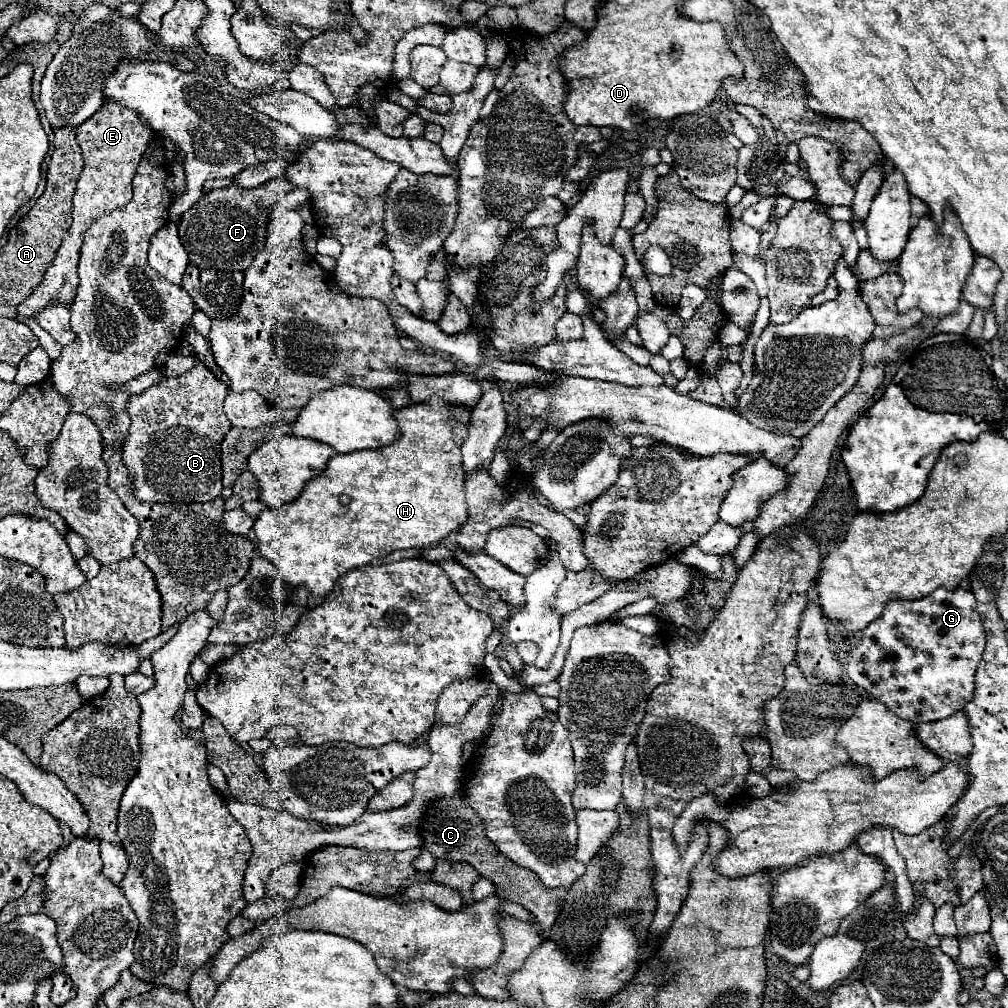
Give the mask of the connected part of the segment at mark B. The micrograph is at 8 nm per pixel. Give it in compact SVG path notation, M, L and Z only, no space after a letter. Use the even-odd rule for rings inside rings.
M197 363L179 377L165 377L161 383L131 395L129 417L131 427L123 443L123 463L129 469L133 493L147 503L207 503L221 495L221 441L231 429L223 411L227 397L225 383L221 383L203 363Z

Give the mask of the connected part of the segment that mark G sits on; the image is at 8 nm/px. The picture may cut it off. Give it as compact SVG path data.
M939 587L937 591L933 591L931 595L919 599L919 601L889 601L883 615L859 633L843 635L843 633L839 633L839 627L829 627L829 641L831 641L831 645L835 647L835 653L841 659L845 685L859 689L873 699L883 701L887 705L887 709L893 711L895 715L899 715L901 719L907 719L907 721L913 721L913 723L929 723L929 721L939 721L939 719L945 719L953 713L961 711L971 701L971 695L975 693L975 671L977 671L977 665L979 665L979 659L981 659L983 647L985 647L985 631L983 631L983 623L977 615L977 603L975 603L975 597L973 597L971 591L965 591L965 589L949 591L949 589Z

